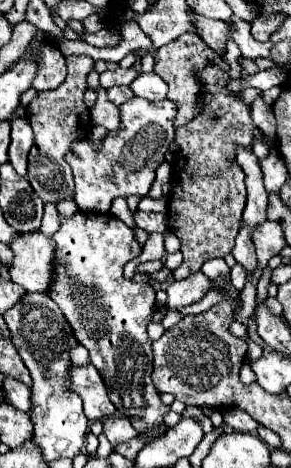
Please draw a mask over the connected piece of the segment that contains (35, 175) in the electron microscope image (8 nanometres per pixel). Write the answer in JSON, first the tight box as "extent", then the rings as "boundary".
{"extent":[28,55,94,203],"boundary":[[[72,55],[66,57],[68,75],[58,89],[42,91],[30,105],[28,105],[28,123],[36,135],[36,143],[28,155],[28,175],[32,189],[44,203],[58,203],[62,199],[74,197],[74,181],[72,169],[66,163],[66,153],[72,149],[72,143],[80,137],[86,137],[88,129],[92,127],[90,109],[84,105],[84,93],[88,89],[86,75],[94,67],[94,61],[86,55]]]}

